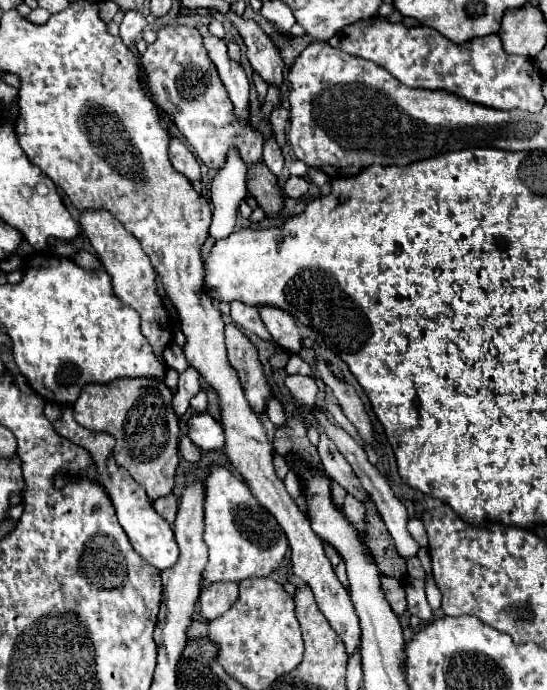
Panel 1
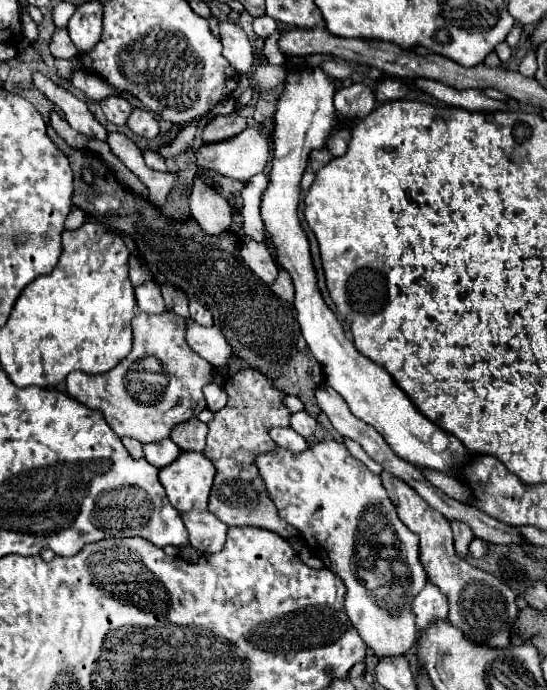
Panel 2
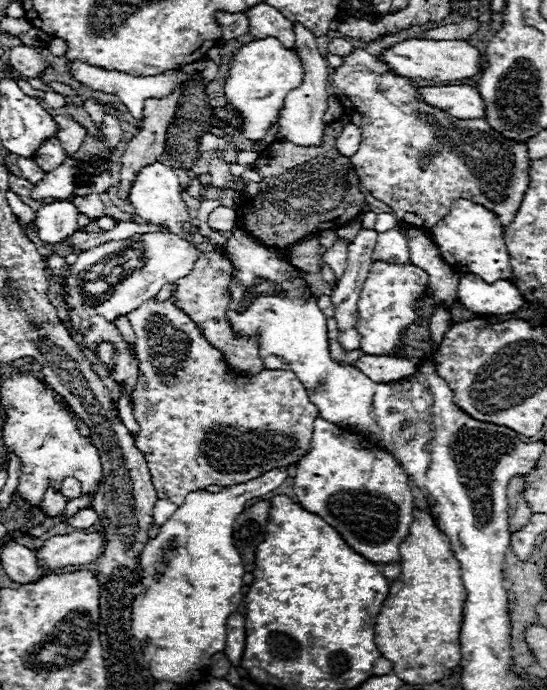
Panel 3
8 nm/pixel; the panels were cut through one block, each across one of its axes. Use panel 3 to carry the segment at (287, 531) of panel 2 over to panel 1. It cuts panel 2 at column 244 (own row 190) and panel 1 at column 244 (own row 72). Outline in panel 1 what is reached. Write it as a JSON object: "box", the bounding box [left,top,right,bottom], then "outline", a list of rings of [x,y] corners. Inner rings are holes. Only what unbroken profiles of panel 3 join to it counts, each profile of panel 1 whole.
{"box":[224,324,274,416],"outline":[[[226,324],[224,336],[226,336],[228,362],[240,378],[240,384],[244,388],[252,412],[260,416],[266,412],[266,402],[268,398],[274,396],[274,392],[264,376],[262,364],[258,360],[258,350],[250,342],[250,338],[234,324]]]}

